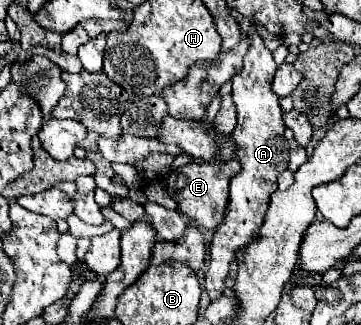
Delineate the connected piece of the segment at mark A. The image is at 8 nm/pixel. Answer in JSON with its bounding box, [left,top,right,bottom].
[206,29,288,301]

